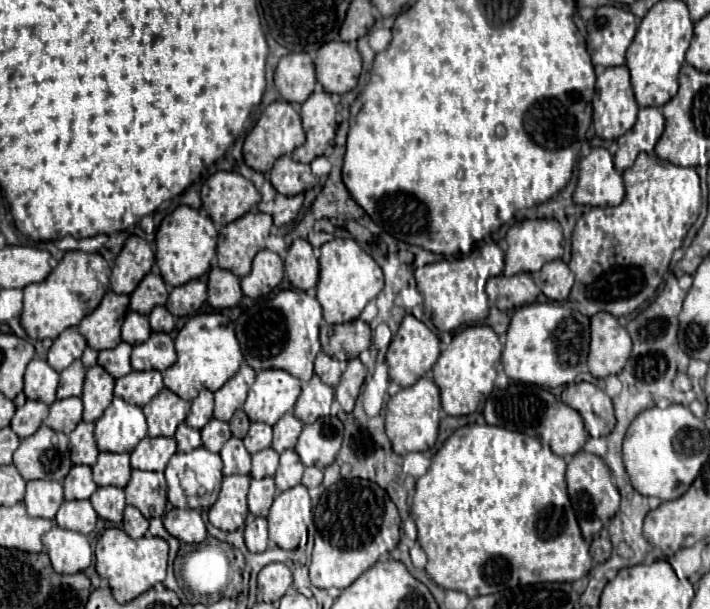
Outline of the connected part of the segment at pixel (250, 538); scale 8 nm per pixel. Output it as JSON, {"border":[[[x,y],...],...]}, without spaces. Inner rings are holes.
{"border":[[[250,518],[246,524],[246,546],[250,552],[264,552],[268,548],[268,522],[266,518]]]}

